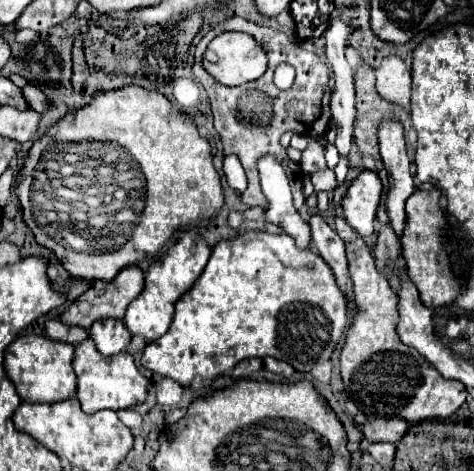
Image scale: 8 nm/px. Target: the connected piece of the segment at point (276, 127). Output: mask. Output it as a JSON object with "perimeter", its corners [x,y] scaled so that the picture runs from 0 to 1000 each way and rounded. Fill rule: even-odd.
{"perimeter":[[[483,34],[470,47],[462,47],[449,64],[441,64],[424,81],[424,89],[416,93],[411,132],[407,132],[407,161],[432,183],[432,191],[441,200],[441,217],[445,217],[445,234],[449,234],[449,251],[454,251],[454,276],[466,289],[466,306],[470,306],[470,331],[483,331],[483,327],[504,331],[504,340],[508,340],[508,348],[513,348],[513,357],[521,365],[525,395],[508,412],[508,425],[521,437],[546,437],[542,340],[555,327],[580,327],[584,340],[597,348],[605,374],[610,374],[614,403],[618,403],[618,433],[622,433],[622,442],[635,442],[639,429],[643,429],[639,425],[639,408],[635,408],[639,403],[639,369],[635,369],[631,348],[614,344],[605,335],[605,323],[589,306],[589,293],[610,276],[618,276],[622,285],[643,285],[643,289],[660,289],[660,293],[673,293],[694,276],[694,263],[698,263],[694,144],[677,132],[677,123],[652,98],[627,93],[622,85],[605,81],[605,72],[597,72],[593,64],[559,59],[559,55],[546,55],[546,51],[525,47],[517,38],[504,38],[504,34]],[[487,64],[508,64],[508,68],[530,72],[542,85],[542,93],[551,93],[559,102],[559,110],[568,119],[563,153],[546,170],[525,174],[525,178],[508,178],[500,187],[475,187],[466,178],[458,178],[432,153],[432,144],[424,140],[424,119],[428,119],[432,102],[437,102],[437,93],[454,76],[462,76],[470,68],[487,68]],[[593,132],[605,132],[605,136],[622,140],[622,149],[627,149],[618,183],[610,191],[597,191],[597,195],[589,195],[589,187],[576,178],[576,149]],[[551,246],[572,246],[572,251],[563,255],[563,263],[546,263]]]}

